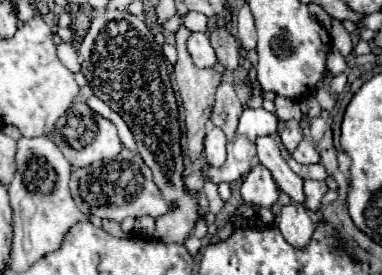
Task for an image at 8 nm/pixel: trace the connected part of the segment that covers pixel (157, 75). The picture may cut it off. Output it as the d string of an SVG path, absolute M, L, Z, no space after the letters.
M93 20L85 40L81 42L79 58L95 96L109 104L131 128L137 140L137 150L153 172L155 186L171 206L167 214L157 218L153 240L163 244L185 244L201 214L197 196L191 194L183 182L185 166L181 152L179 106L159 44L143 20Z

